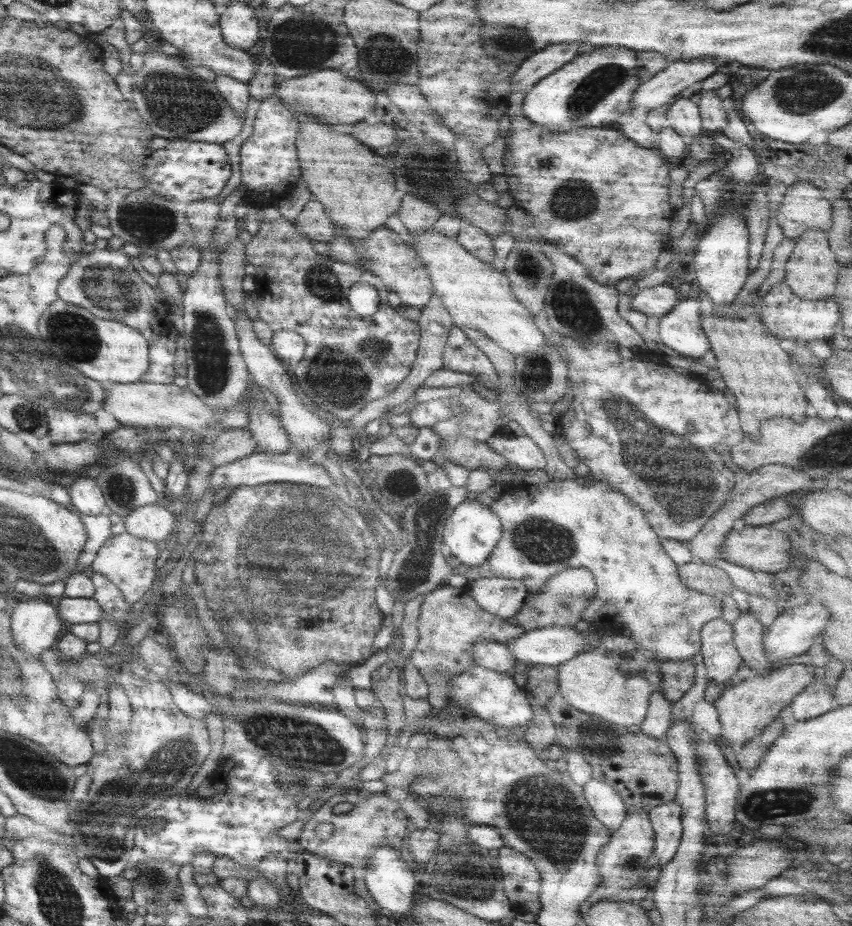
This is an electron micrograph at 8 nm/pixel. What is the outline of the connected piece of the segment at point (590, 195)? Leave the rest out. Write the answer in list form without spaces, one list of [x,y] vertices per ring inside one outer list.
[[[508,108],[506,113],[510,120],[510,128],[507,131],[508,141],[505,142],[502,160],[504,165],[503,175],[506,176],[508,182],[506,194],[514,198],[516,206],[524,208],[526,214],[532,216],[532,226],[537,230],[538,234],[545,238],[546,241],[560,247],[566,254],[576,258],[588,270],[592,280],[596,280],[596,282],[600,282],[604,286],[612,287],[620,280],[624,280],[624,278],[632,278],[632,276],[643,277],[652,273],[657,268],[656,260],[658,260],[658,256],[660,256],[660,252],[664,248],[664,243],[669,240],[670,222],[673,217],[672,214],[676,210],[668,201],[669,184],[671,182],[671,177],[669,176],[670,164],[663,162],[664,159],[657,150],[640,146],[637,142],[624,136],[617,127],[612,130],[600,127],[586,127],[568,132],[550,132],[527,119],[522,111],[512,112]]]

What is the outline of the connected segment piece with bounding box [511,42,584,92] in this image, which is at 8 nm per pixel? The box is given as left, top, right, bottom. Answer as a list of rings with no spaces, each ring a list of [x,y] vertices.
[[[552,44],[529,56],[520,66],[512,69],[511,92],[531,89],[539,80],[574,59],[583,44]]]

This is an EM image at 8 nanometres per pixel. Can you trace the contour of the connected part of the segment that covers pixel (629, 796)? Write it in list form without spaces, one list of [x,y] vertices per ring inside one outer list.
[[[558,691],[549,698],[545,707],[555,726],[556,743],[567,751],[579,752],[591,767],[593,779],[610,784],[612,788],[615,788],[622,797],[627,810],[636,807],[649,811],[659,804],[674,800],[679,785],[678,765],[666,740],[652,738],[639,729],[621,727],[597,716],[580,712],[570,706]]]

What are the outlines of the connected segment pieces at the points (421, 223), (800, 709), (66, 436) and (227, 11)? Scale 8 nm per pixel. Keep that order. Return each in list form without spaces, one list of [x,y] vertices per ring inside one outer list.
[[[408,194],[401,195],[400,208],[396,213],[410,234],[414,235],[421,235],[442,216],[433,202]]]
[[[819,675],[808,688],[800,691],[790,704],[792,716],[798,721],[810,720],[835,708],[832,686],[823,683]]]
[[[59,407],[46,409],[48,437],[50,442],[76,443],[88,441],[89,437],[99,431],[94,415],[74,413]]]
[[[229,2],[220,12],[219,27],[227,46],[247,53],[255,52],[262,41],[256,5]]]

